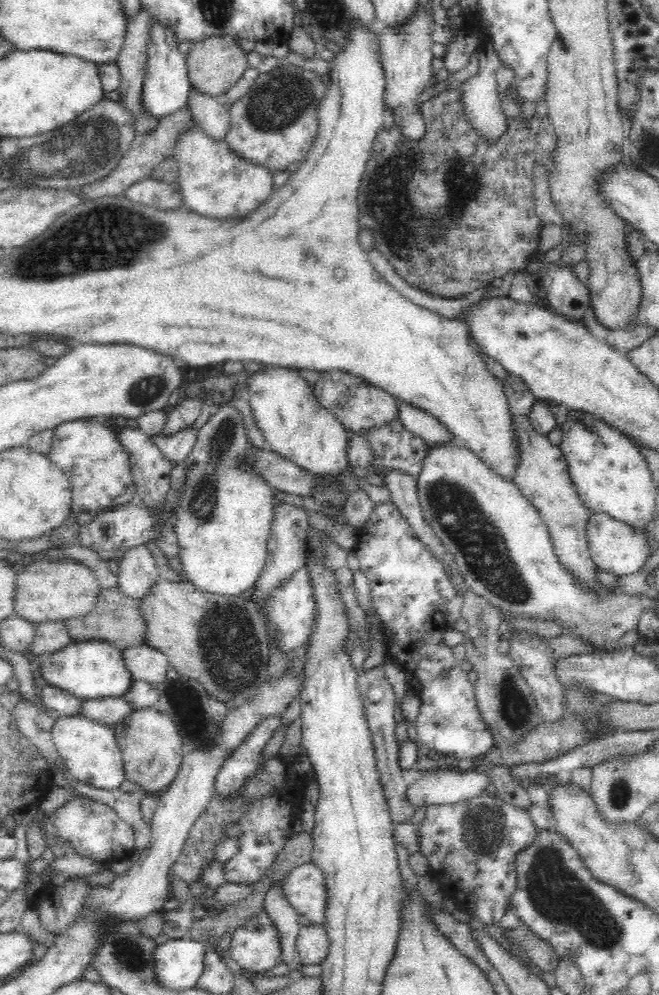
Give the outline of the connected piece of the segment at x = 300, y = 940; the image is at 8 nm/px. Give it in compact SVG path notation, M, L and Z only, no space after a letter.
M301 924L295 945L303 964L319 964L329 949L329 938L325 927Z

